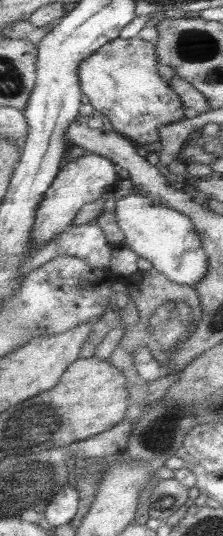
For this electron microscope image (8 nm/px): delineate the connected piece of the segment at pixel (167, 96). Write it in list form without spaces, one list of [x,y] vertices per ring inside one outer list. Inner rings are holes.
[[[140,36],[115,38],[87,56],[79,66],[82,94],[88,97],[97,112],[104,114],[114,131],[124,135],[136,145],[159,145],[158,126],[184,120],[184,103],[168,81],[157,71],[159,62],[153,41]]]

